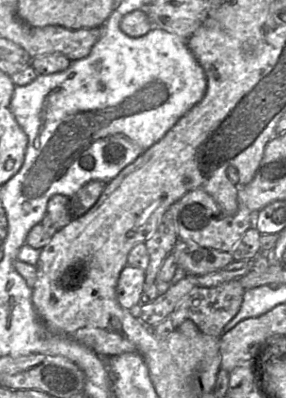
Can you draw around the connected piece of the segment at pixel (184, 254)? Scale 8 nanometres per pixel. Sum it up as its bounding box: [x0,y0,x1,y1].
[170,240,234,277]

